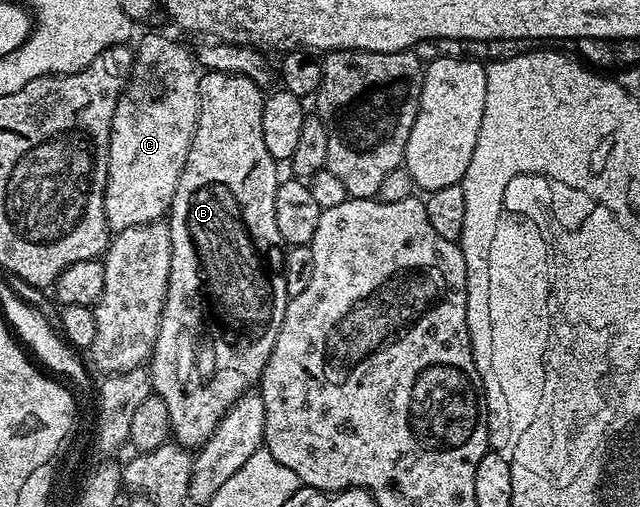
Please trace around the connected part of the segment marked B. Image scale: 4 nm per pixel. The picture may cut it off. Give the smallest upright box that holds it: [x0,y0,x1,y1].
[148,72,287,449]

